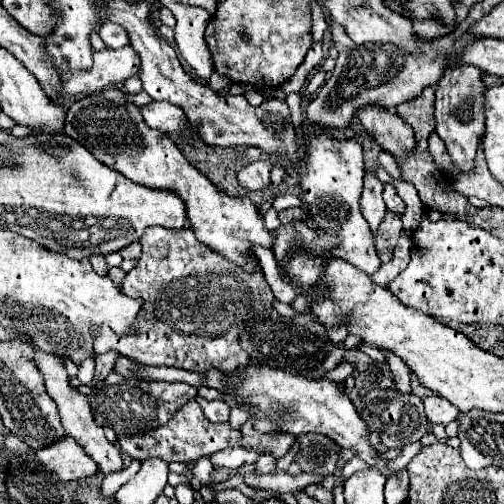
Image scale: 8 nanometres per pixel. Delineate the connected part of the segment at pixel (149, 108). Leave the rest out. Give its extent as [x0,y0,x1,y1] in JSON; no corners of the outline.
[138,101,190,133]

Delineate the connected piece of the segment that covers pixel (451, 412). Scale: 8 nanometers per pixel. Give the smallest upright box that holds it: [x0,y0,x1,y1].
[422,395,458,425]

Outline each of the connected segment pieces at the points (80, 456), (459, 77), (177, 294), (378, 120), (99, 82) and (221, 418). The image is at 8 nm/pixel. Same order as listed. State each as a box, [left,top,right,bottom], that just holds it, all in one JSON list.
[[36,437,98,483],[434,65,486,171],[94,227,272,373],[356,107,414,157],[62,47,138,95],[196,397,230,423]]

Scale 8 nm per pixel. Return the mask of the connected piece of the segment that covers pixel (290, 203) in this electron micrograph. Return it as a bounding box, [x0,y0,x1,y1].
[274,193,302,211]

